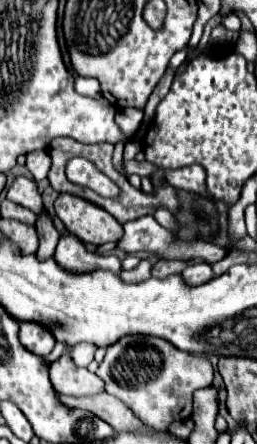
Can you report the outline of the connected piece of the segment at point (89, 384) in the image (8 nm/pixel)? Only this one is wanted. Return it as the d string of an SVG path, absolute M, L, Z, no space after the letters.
M65 350L61 358L49 366L49 380L53 382L53 388L59 394L91 396L103 392L103 380L87 368L75 366L75 362L69 356L69 350Z

